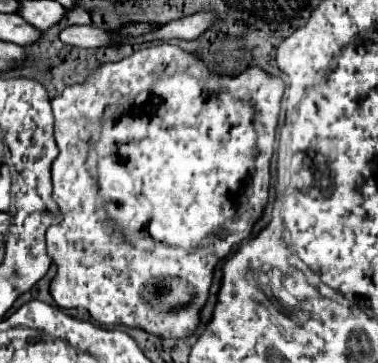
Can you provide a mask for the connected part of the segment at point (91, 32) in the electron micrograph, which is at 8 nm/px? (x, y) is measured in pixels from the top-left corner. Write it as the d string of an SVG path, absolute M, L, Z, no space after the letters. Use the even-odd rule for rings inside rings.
M71 25L59 33L59 39L75 47L105 47L109 45L109 31L89 27L89 25Z

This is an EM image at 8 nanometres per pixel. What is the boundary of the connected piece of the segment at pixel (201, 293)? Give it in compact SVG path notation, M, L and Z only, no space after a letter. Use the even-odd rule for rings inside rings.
M161 43L143 46L134 52L131 57L121 59L117 63L101 65L97 71L93 71L89 75L89 79L85 83L71 85L61 95L53 98L51 107L55 119L54 137L59 148L59 155L51 165L51 173L53 173L53 193L51 193L51 197L59 205L59 211L61 211L63 219L61 219L61 223L51 225L47 229L47 255L57 265L57 275L55 275L55 279L51 281L51 287L49 287L51 297L57 303L57 307L61 307L61 309L85 309L101 325L137 327L137 329L143 329L145 333L151 333L151 335L161 337L161 339L175 339L177 341L177 339L191 337L199 327L199 321L201 321L199 313L209 299L209 289L211 289L211 283L213 283L215 265L227 258L233 246L249 238L255 221L263 215L263 211L269 203L270 161L275 151L276 128L284 91L285 84L281 77L275 77L275 75L263 71L261 67L247 67L239 75L215 73L215 71L207 69L207 65L201 61L199 53L187 53L187 51L183 51L175 45ZM117 104L123 108L121 110L123 111L122 117L121 112L117 112L117 115L101 119L103 109L107 105ZM115 225L119 225L121 231L117 231ZM155 303L173 305L173 309L171 311L157 311Z

